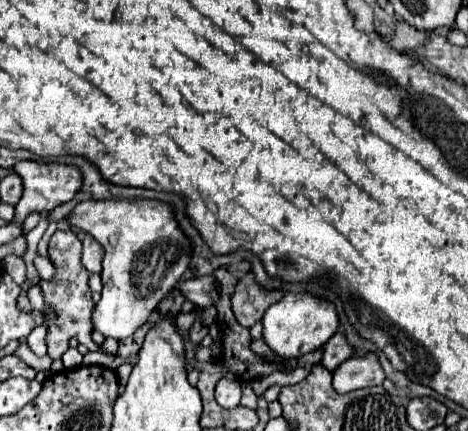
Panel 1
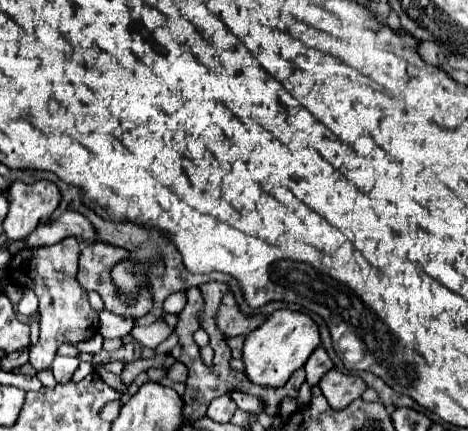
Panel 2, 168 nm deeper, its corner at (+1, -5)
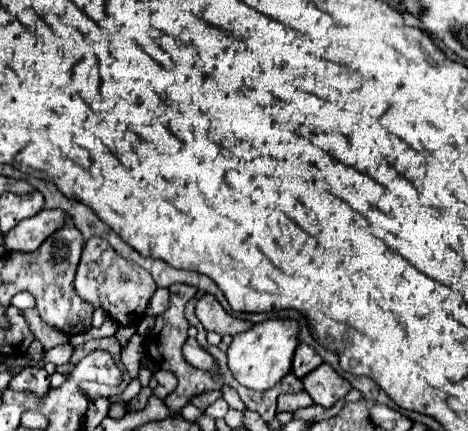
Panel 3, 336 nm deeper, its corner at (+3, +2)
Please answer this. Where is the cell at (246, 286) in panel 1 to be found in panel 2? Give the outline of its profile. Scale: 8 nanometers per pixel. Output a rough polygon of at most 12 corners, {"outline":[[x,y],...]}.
{"outline":[[226,293],[216,321],[224,335],[248,335],[266,315],[244,315]]}

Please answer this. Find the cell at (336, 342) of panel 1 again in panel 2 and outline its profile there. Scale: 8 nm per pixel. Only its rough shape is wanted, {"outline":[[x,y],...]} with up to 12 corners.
{"outline":[[324,347],[306,361],[306,381],[318,385],[332,367]]}

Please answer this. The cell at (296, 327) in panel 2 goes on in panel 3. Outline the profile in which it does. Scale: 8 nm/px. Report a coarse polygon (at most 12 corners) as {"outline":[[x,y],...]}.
{"outline":[[266,320],[236,334],[228,368],[264,392],[292,368],[298,324]]}

